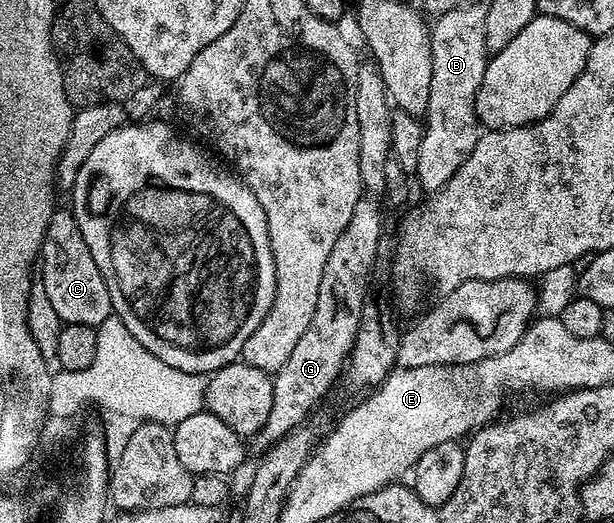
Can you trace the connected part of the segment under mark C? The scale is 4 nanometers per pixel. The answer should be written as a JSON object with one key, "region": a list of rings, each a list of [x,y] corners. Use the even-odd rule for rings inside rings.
{"region":[[[53,209],[46,236],[40,245],[38,270],[39,266],[47,309],[49,306],[61,318],[61,323],[97,327],[102,324],[102,320],[113,317],[110,292],[102,272],[98,272],[98,264],[94,264],[94,256],[90,256],[90,248],[86,248],[86,240],[82,240],[82,231],[78,229],[71,209]]]}

